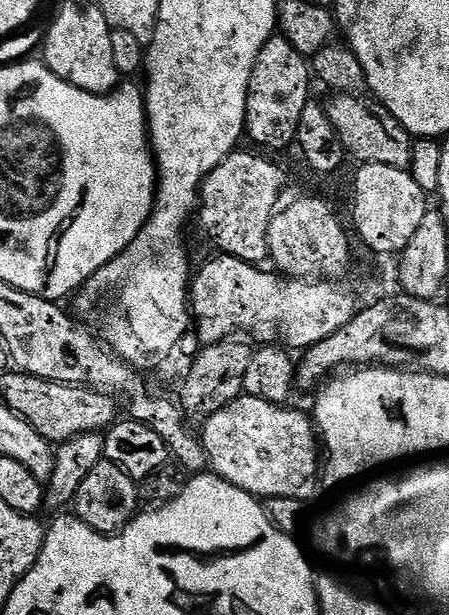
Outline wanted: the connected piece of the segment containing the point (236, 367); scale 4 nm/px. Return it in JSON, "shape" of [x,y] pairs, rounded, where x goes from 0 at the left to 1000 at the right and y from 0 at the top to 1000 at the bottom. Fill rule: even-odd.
{"shape":[[[514,550],[494,553],[488,559],[463,559],[445,564],[439,577],[423,587],[425,607],[419,608],[416,620],[408,624],[408,639],[394,644],[410,678],[419,685],[463,683],[474,673],[483,673],[483,667],[510,660],[510,654],[543,642],[546,602],[555,602],[561,571],[557,558],[526,556]]]}

